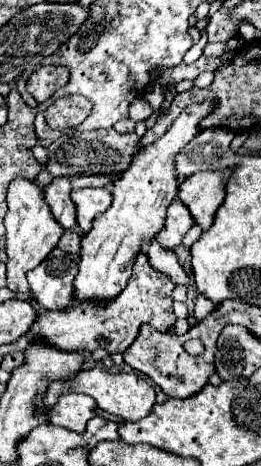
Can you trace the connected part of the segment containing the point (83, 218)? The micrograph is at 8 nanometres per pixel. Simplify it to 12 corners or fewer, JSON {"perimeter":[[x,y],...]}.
{"perimeter":[[83,188],[71,196],[77,224],[87,234],[91,220],[111,206],[107,188]]}

